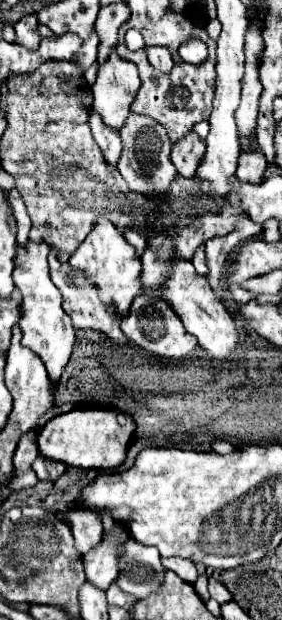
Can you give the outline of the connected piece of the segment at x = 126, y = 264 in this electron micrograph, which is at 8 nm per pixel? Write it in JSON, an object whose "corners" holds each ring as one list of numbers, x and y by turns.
{"corners":[[99,217,95,229,89,233,85,243,79,245,79,249,73,253,71,267,85,273,89,283,97,287,99,297,107,307,113,307,117,313,117,319,125,319,129,315,129,307,133,303,133,297,141,291,141,261,137,259,135,249,121,237,121,233,113,227,111,221,105,217]]}

